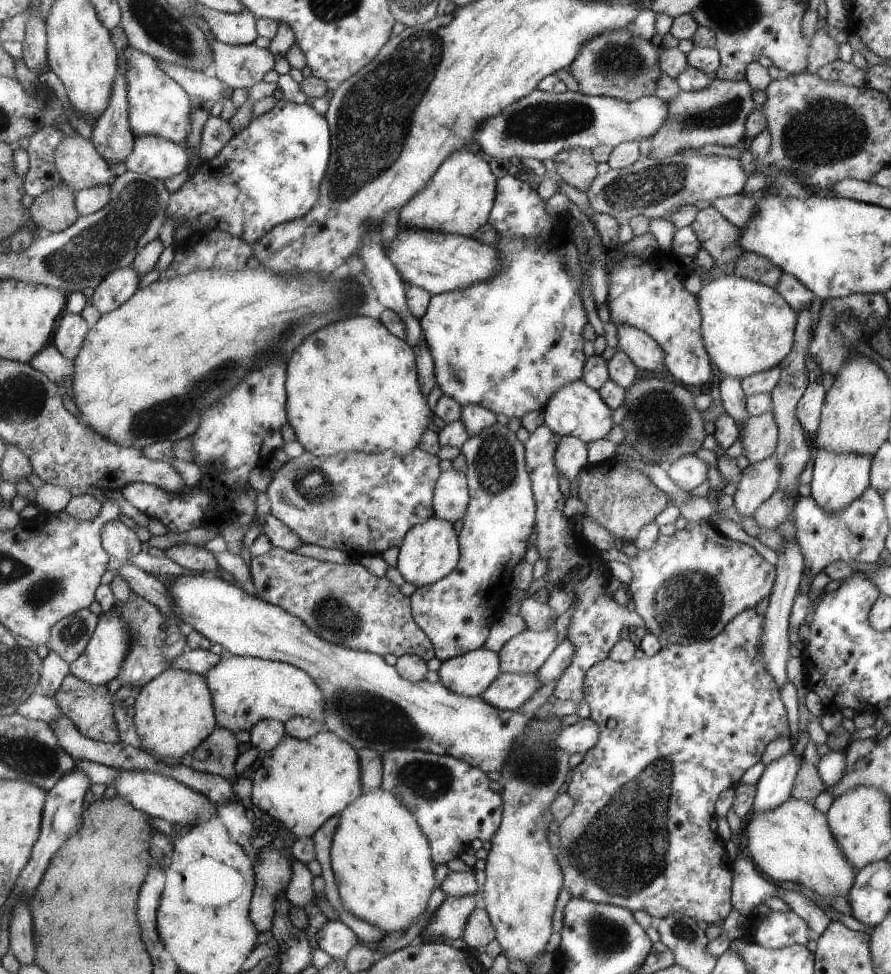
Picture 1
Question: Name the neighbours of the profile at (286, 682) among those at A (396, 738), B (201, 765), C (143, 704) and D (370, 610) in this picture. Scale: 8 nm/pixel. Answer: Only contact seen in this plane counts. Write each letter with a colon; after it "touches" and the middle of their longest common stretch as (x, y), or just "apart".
A: touches (296, 667)
B: touches (226, 728)
C: touches (212, 699)
D: apart

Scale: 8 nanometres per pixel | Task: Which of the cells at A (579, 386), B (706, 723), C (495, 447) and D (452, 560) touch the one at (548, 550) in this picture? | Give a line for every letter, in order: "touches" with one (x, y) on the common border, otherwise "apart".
A: touches (550, 427)
B: touches (584, 684)
C: touches (531, 486)
D: apart

